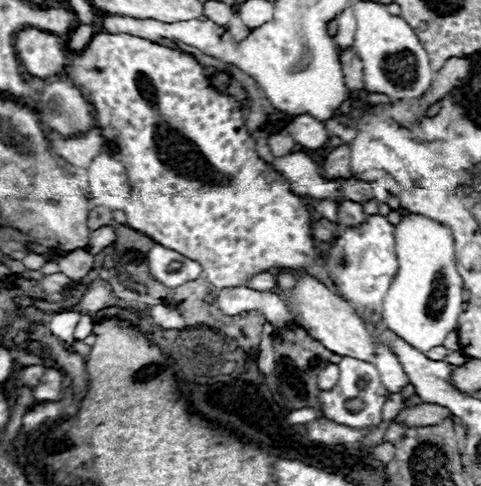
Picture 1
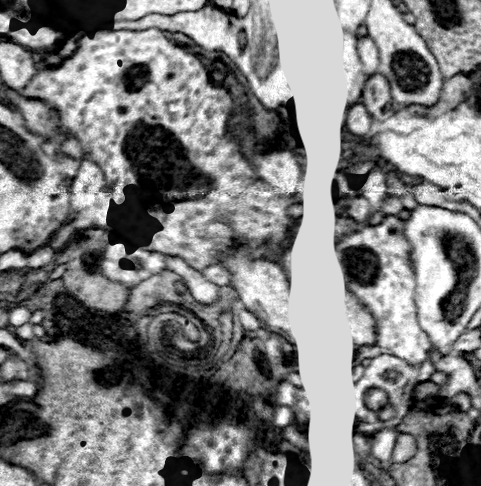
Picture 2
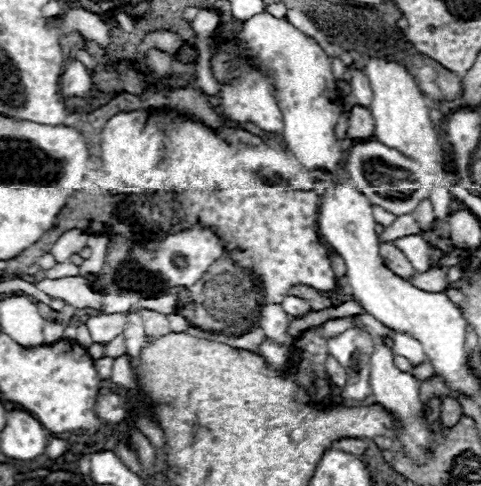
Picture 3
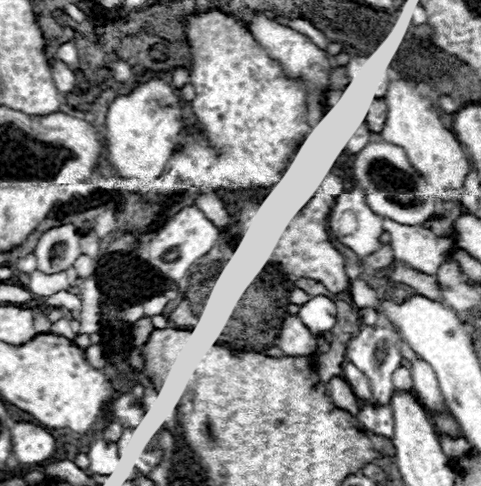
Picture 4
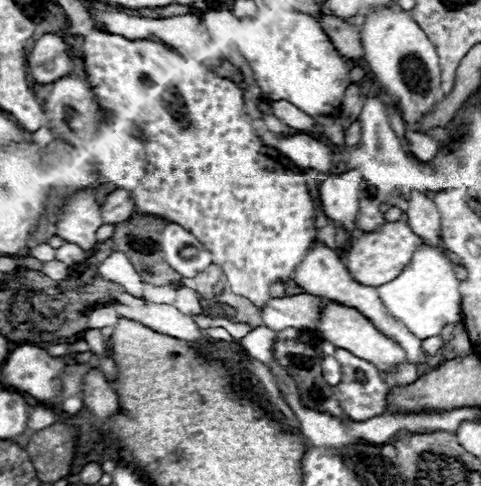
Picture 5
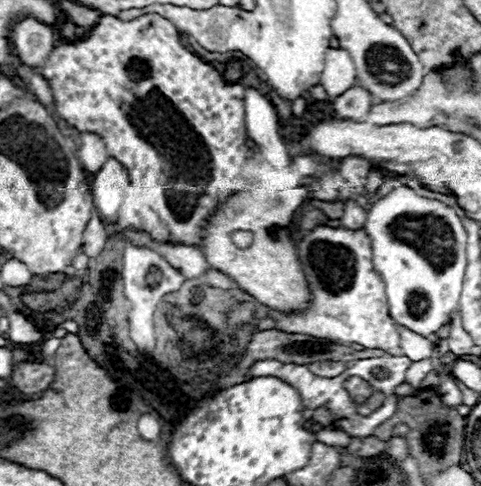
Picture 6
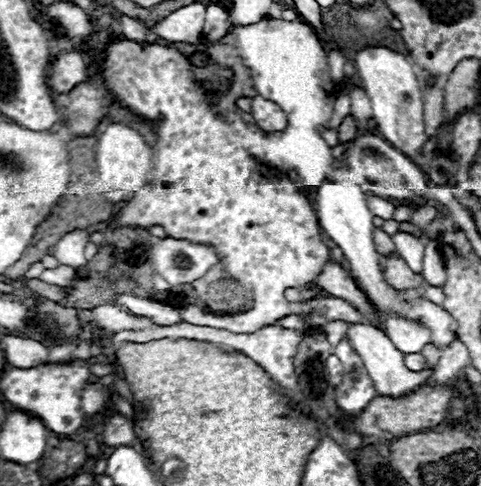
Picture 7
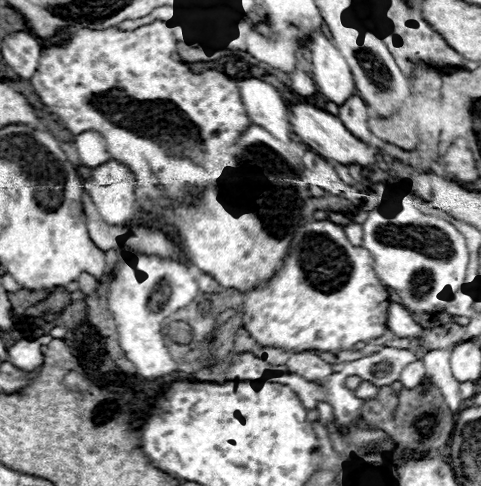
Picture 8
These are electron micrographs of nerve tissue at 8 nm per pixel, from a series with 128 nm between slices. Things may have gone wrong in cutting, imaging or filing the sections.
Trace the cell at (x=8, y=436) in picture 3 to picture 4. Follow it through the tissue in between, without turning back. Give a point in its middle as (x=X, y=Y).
(x=30, y=445)

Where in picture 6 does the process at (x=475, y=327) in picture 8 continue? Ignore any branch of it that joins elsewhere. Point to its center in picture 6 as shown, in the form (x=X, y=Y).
(x=459, y=344)

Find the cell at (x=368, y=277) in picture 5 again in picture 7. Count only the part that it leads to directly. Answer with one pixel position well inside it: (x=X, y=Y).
(x=397, y=272)

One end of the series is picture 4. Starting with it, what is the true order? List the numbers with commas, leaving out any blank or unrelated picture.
4, 3, 7, 5, 1, 2, 6, 8

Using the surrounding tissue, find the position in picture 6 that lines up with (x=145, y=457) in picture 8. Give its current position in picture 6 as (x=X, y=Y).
(x=149, y=467)

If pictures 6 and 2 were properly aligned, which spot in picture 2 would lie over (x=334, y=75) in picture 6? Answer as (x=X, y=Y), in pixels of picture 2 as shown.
(x=363, y=74)

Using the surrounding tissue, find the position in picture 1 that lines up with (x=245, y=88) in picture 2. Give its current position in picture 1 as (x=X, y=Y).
(x=264, y=93)

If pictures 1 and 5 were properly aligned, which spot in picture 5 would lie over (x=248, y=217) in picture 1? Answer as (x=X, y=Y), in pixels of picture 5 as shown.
(x=256, y=206)

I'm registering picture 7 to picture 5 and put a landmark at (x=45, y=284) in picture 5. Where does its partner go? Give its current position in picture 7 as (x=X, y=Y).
(x=39, y=298)

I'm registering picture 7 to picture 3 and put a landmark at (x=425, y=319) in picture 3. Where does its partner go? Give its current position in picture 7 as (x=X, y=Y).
(x=423, y=322)

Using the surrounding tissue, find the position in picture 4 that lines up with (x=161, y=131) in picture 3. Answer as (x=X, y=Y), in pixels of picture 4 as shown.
(x=152, y=130)

